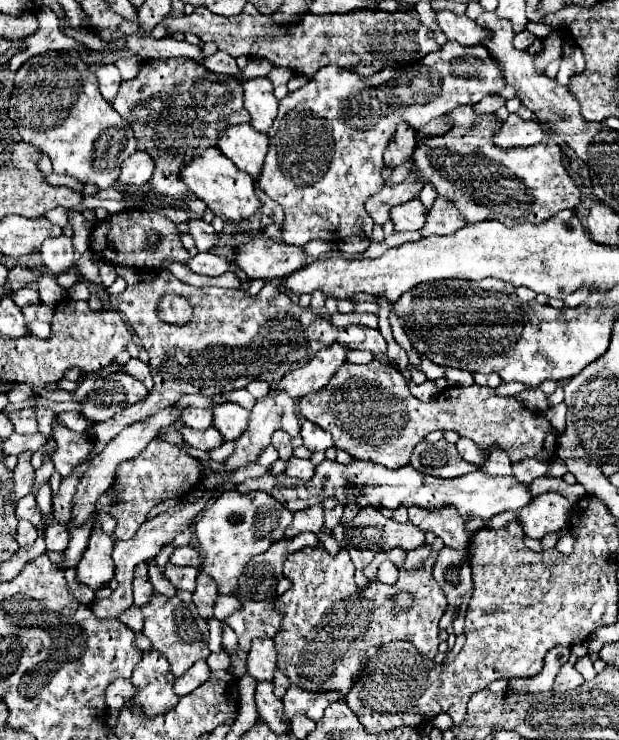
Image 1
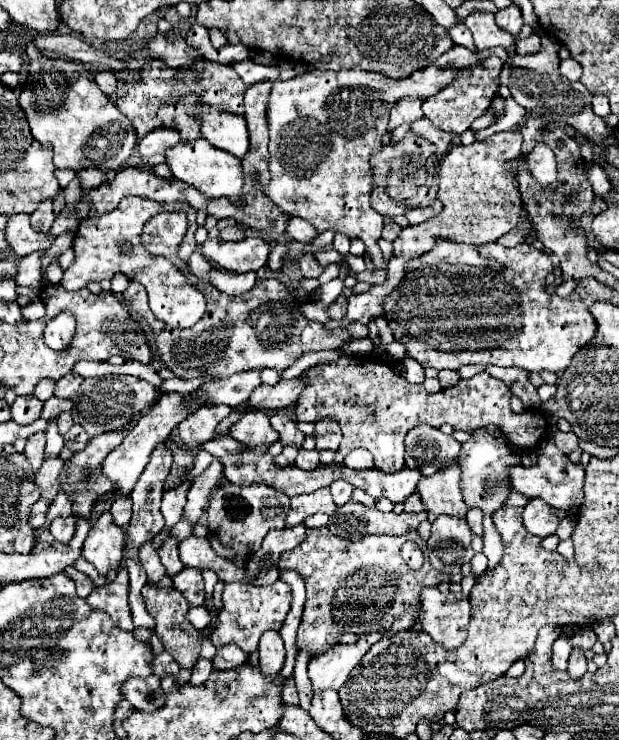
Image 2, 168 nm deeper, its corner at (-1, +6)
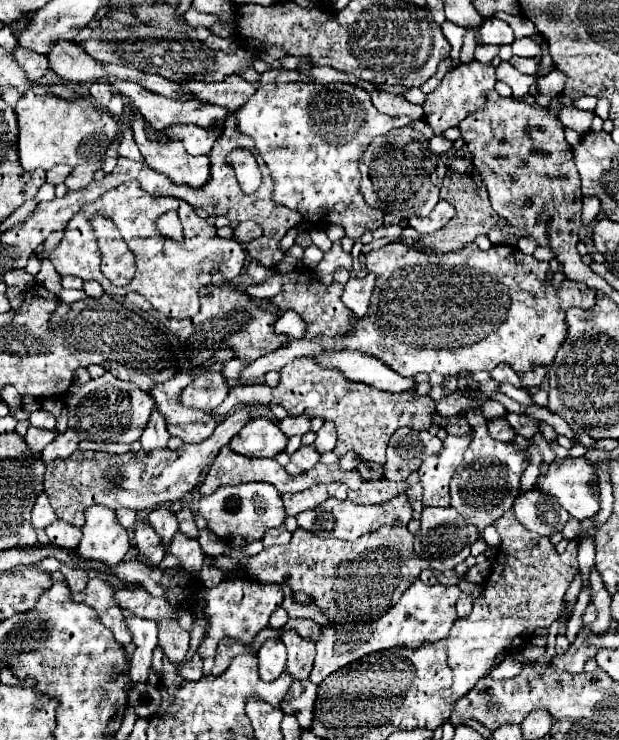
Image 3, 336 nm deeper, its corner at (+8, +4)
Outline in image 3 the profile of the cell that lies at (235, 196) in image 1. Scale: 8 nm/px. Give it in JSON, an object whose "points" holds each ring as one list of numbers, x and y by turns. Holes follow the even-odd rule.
{"points":[[132,118,134,140,150,168,168,176,176,184,184,184,190,188,202,188,210,178,210,158,208,156,190,156,182,142,148,142,144,134,144,120]]}

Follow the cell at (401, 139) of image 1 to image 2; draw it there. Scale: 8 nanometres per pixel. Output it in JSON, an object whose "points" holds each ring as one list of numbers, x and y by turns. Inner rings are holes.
{"points":[[401,98,395,102,391,108,391,120,389,120,389,130,395,130,401,124,413,124,423,116,421,110,423,98]]}

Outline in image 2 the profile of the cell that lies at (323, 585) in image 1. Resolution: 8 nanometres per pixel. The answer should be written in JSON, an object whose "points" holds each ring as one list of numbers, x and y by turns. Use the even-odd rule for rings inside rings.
{"points":[[307,528,301,546,283,552,277,560,277,568,281,572,295,570,305,580,307,602,297,632,297,648,307,646,307,650,315,650,315,654,329,650,345,632,367,634,379,628,387,628,389,632,413,628,415,618,419,618,419,590,423,590,423,586,439,586,443,580,443,574,437,572,427,558,425,540,415,530,403,536,365,536,359,542,351,542,333,536,329,528],[407,540,423,548,425,562,419,570,411,570,401,558,401,546]]}

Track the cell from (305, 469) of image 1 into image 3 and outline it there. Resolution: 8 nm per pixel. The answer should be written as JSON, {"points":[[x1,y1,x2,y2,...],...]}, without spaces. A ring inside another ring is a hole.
{"points":[[302,446,302,448,298,448,290,458,292,458,292,462,294,462,296,466,300,466,302,470,310,470,310,468,314,468,314,466,318,464,320,454,316,452,314,446]]}

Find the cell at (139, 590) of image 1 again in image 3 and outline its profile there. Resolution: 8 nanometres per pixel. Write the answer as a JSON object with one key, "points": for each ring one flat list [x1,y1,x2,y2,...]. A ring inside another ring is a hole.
{"points":[[138,522,134,534,136,534,138,554,144,556,150,566,158,566,158,564,162,562,166,550,164,550,164,546,160,544,162,540,160,540,158,534,154,532,154,528,152,528,148,522]]}

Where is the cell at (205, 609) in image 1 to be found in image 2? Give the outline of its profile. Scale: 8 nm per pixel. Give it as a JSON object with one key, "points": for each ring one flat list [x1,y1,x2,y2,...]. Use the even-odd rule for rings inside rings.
{"points":[[183,568,175,578,173,578,173,588,179,590,191,606,201,606,205,600,205,590,203,590,203,578,199,570,193,568]]}

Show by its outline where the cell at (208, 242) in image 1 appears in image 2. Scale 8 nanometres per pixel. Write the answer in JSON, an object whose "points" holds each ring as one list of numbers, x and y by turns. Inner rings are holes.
{"points":[[243,224,229,226,229,228,221,230,219,238,227,238,227,240,243,240,243,238,245,238,245,226,243,226]]}

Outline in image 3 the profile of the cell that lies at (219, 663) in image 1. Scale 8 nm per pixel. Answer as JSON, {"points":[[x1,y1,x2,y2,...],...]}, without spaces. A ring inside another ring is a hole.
{"points":[[222,640,220,644,218,644,218,652,216,652,216,656,214,656,214,660,216,660,216,664,214,664,214,668,212,668,212,674,222,674,228,666,230,666,230,662,232,662,232,658,234,656,238,656,238,654,246,654,246,652,250,652,244,644,238,644,238,642,234,642,234,640]]}

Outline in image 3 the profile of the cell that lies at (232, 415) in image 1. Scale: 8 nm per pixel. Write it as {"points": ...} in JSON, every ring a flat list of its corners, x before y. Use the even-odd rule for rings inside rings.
{"points":[[250,418,228,446,242,456,274,458,286,448,286,442,288,438,280,432,276,422,268,418]]}

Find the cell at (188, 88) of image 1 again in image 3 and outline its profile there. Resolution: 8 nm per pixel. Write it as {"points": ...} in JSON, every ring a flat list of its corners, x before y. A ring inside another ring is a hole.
{"points":[[236,74,226,76,222,82,214,82,212,86,214,86,214,92,212,92,210,102,220,104,220,106,224,106,230,112,240,108,256,92,254,84,242,80]]}

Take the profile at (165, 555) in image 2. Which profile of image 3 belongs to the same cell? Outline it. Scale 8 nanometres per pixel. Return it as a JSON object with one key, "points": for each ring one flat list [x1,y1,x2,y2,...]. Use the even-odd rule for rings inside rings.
{"points":[[170,504,160,506,160,508,152,510,150,516,148,516,152,528,154,528,154,530,158,532,158,536,162,538,162,544,164,544,166,550,170,548,172,536,178,532,178,520,176,520,176,516,174,516,168,508,170,508]]}

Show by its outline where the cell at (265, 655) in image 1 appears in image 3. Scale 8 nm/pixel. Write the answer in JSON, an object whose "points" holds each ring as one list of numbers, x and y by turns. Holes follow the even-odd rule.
{"points":[[266,640,258,652,260,678,270,682,276,680,286,666,286,646,280,640]]}

